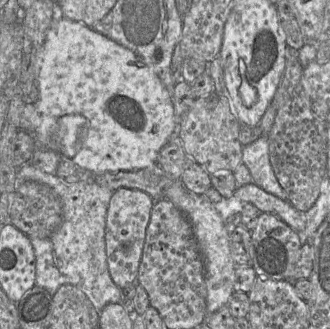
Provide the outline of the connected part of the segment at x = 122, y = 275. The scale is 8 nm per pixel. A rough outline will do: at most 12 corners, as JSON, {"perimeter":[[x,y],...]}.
{"perimeter":[[139,189],[113,191],[106,215],[109,273],[137,283],[154,203]]}

